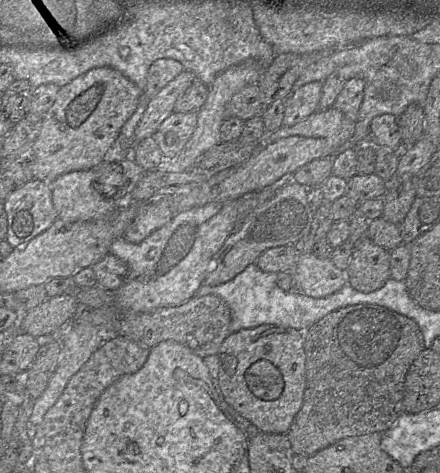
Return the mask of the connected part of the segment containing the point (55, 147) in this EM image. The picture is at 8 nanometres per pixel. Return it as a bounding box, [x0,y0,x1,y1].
[33,67,143,183]

